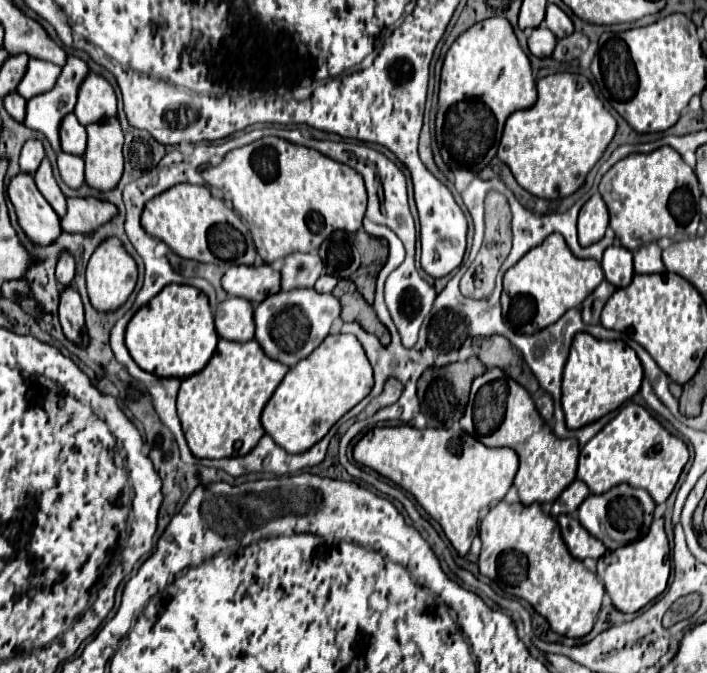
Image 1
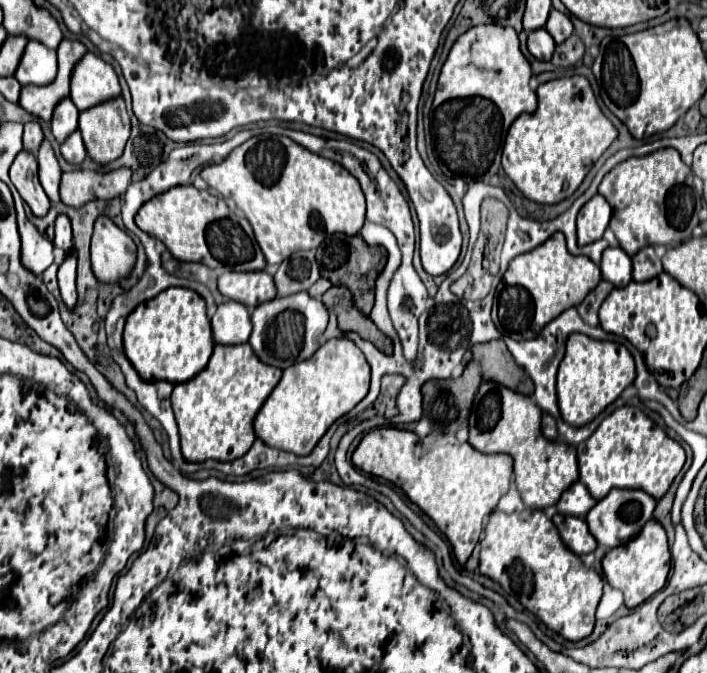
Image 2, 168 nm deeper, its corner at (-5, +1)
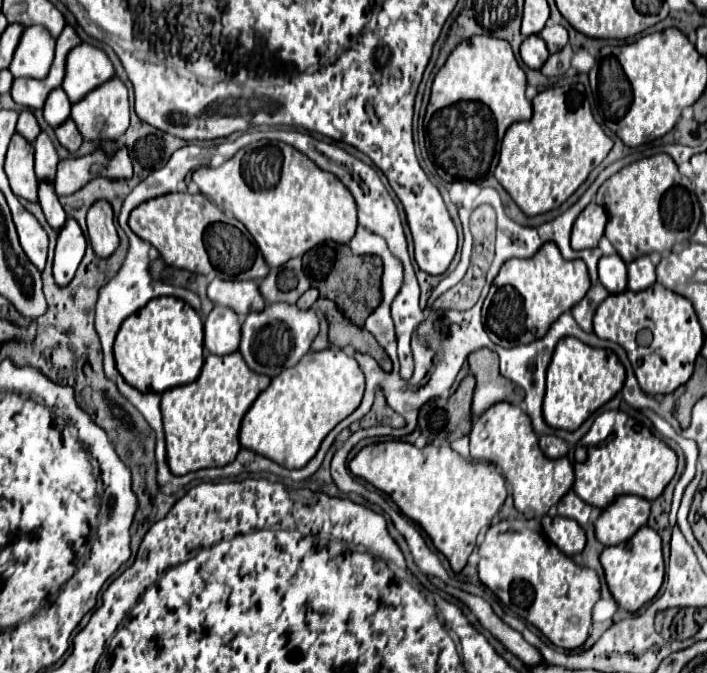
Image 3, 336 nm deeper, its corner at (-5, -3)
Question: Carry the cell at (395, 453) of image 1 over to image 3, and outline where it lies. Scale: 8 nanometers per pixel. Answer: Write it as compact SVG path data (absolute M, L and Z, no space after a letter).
M404 441L374 443L374 445L366 445L350 461L348 467L356 477L366 479L370 485L374 485L376 489L390 495L392 501L400 507L400 511L408 519L416 521L426 531L426 535L432 539L434 547L442 555L446 555L454 573L460 573L464 569L468 555L476 547L478 533L490 525L492 517L500 511L500 507L506 499L506 481L494 465L480 463L480 461L466 461L458 453L454 453L448 445L442 445L442 447L426 445L424 449L418 449L418 447L404 443Z

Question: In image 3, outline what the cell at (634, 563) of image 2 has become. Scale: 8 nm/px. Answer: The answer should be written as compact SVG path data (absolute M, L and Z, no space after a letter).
M648 525L642 527L628 543L616 547L604 547L600 553L600 563L606 573L606 583L618 605L630 613L638 611L642 605L652 601L664 581L664 561L662 561L662 541L660 535Z

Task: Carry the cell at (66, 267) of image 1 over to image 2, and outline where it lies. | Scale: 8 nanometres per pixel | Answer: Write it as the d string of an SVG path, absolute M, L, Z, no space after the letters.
M60 215L56 219L56 239L54 245L58 249L62 249L66 255L72 251L74 243L72 243L72 229L70 229L70 219L66 219L64 215Z

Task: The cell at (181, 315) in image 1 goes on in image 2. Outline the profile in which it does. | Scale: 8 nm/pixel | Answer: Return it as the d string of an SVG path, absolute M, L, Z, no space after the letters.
M170 287L154 299L138 305L126 319L124 351L142 379L184 383L198 375L214 349L210 319L204 299L184 287Z

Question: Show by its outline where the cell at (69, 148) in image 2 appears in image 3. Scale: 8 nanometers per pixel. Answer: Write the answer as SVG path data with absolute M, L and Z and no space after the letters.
M66 119L62 125L56 127L56 137L58 137L58 141L60 141L70 153L78 151L80 143L82 143L82 135L80 135L80 131L76 129L76 125L74 125L72 119Z

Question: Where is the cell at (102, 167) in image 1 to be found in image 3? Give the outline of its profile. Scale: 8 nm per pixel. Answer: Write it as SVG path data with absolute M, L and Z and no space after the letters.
M112 77L106 83L102 83L100 87L92 89L92 93L88 93L86 97L82 97L78 103L72 105L72 119L78 127L78 131L82 133L84 139L92 139L92 141L106 141L106 139L116 139L120 137L128 125L130 125L130 115L128 115L128 89L126 85L120 81L120 77Z

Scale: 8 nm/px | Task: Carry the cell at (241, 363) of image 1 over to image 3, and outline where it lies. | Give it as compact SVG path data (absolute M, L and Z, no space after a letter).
M236 351L224 357L208 355L196 381L164 391L160 411L164 421L166 461L172 475L186 475L190 471L232 463L240 451L240 421L260 391L264 391L268 385L270 377L256 375L252 369L248 369Z

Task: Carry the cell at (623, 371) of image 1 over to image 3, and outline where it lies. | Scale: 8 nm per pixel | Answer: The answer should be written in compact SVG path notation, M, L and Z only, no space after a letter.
M576 337L560 339L554 349L552 363L546 369L546 395L542 403L544 421L556 429L576 431L590 413L600 409L622 389L624 379L624 367L612 351L588 347Z

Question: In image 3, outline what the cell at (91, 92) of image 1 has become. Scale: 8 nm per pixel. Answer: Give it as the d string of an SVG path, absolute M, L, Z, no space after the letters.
M80 43L72 49L66 57L66 65L68 73L64 75L62 89L66 91L70 103L80 101L80 97L90 93L94 87L114 77L114 67L108 55L90 43Z

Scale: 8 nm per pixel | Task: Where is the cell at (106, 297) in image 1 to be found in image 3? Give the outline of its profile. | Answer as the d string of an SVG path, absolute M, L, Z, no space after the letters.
M98 199L88 209L88 237L96 255L112 255L118 247L118 233L114 227L112 207L106 199Z

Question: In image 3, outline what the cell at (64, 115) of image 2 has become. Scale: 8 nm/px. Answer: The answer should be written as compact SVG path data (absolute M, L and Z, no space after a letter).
M56 87L48 95L48 99L44 103L44 119L48 121L48 125L58 127L64 119L70 117L70 107L72 107L72 103L68 101L64 89L62 87Z

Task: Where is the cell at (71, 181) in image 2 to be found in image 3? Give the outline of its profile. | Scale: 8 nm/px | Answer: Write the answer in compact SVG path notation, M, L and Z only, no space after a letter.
M118 149L112 157L106 157L104 151L94 151L90 155L78 159L62 159L58 163L58 173L54 179L58 197L78 191L94 177L120 179L132 175L132 161L128 157L128 149Z

